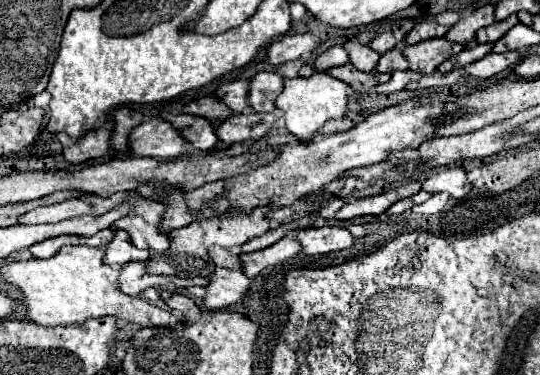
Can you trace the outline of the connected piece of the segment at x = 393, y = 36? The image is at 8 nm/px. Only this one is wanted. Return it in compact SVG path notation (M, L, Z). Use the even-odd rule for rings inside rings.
M385 31L381 35L377 35L373 41L371 41L371 49L375 49L377 53L385 53L389 49L395 49L399 47L399 39L397 33L391 33L391 31Z

